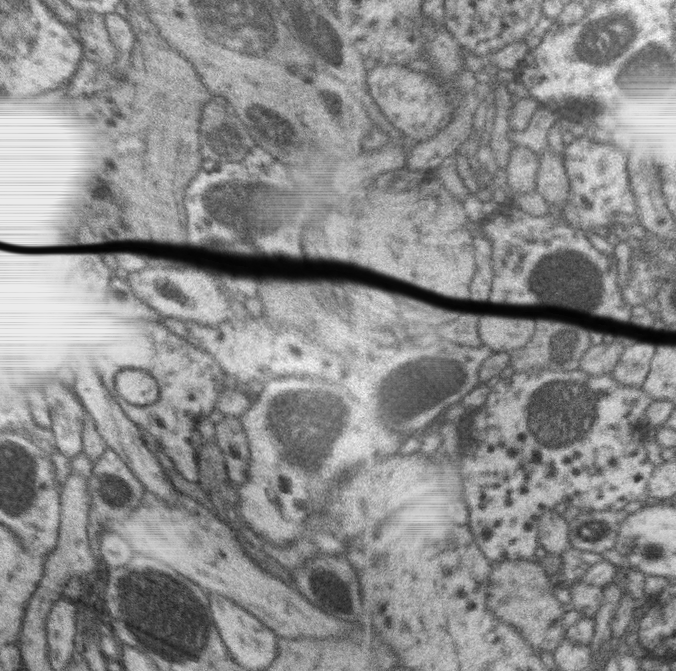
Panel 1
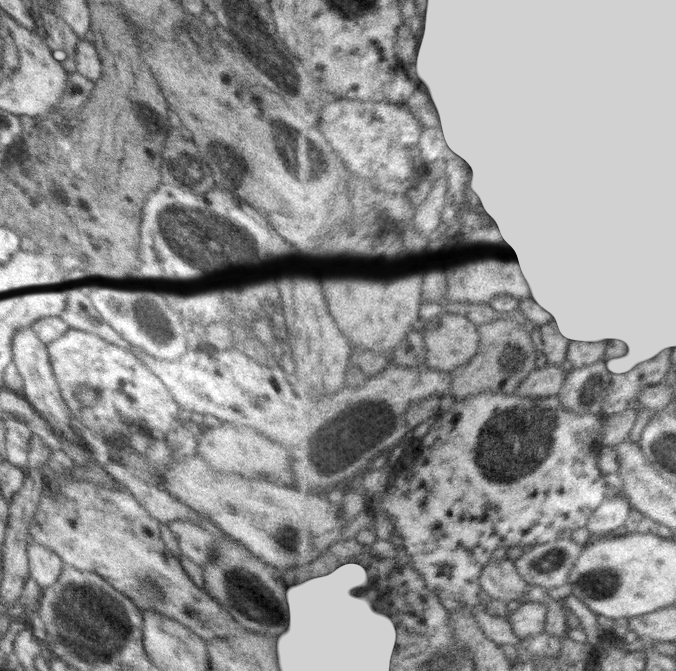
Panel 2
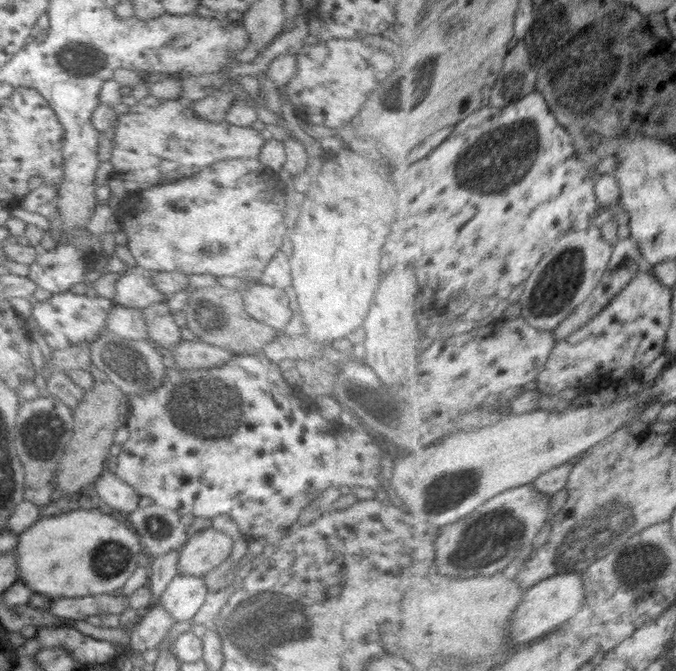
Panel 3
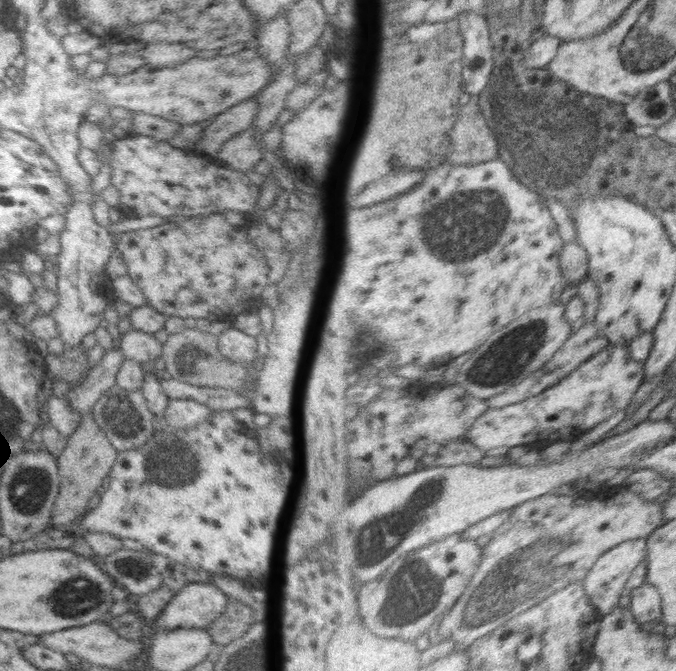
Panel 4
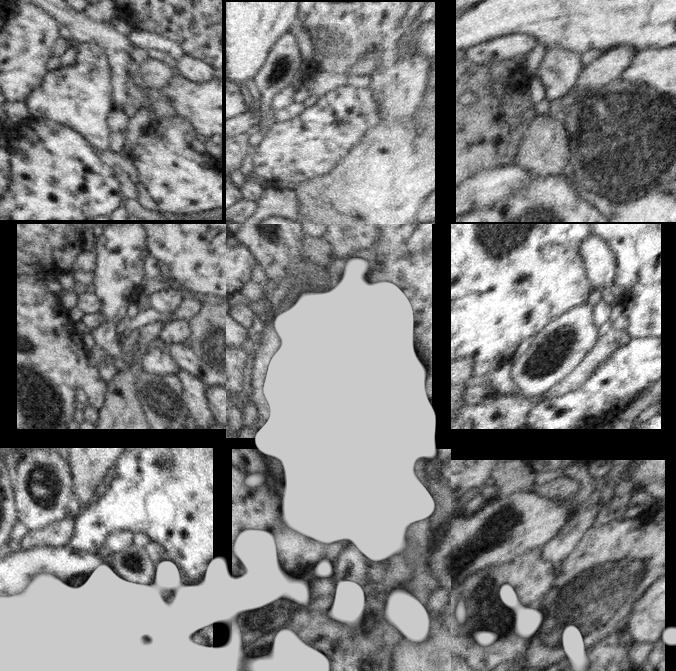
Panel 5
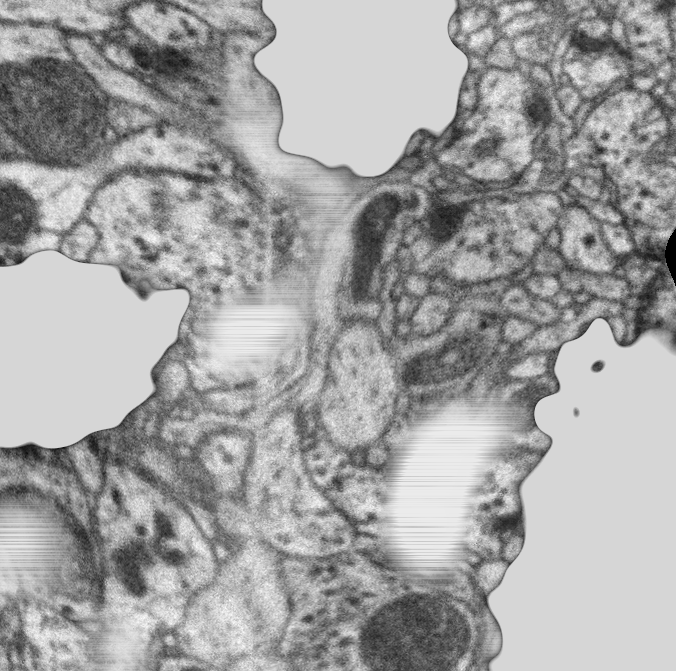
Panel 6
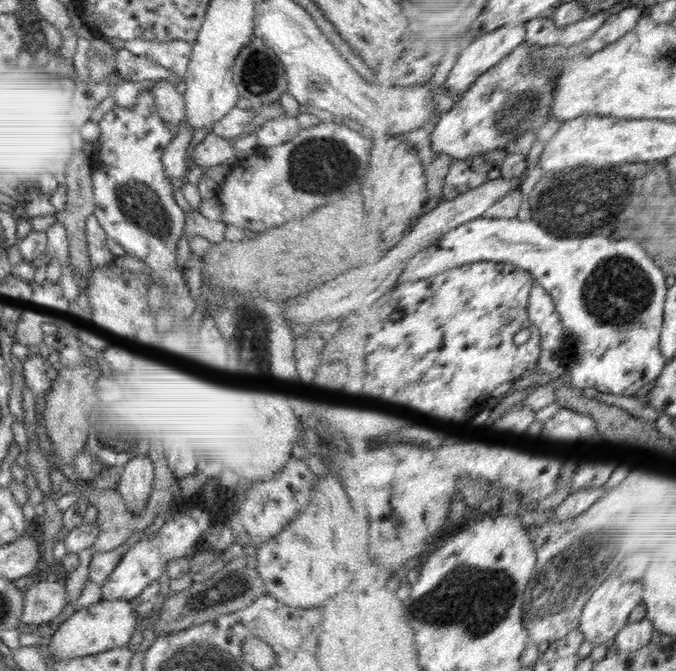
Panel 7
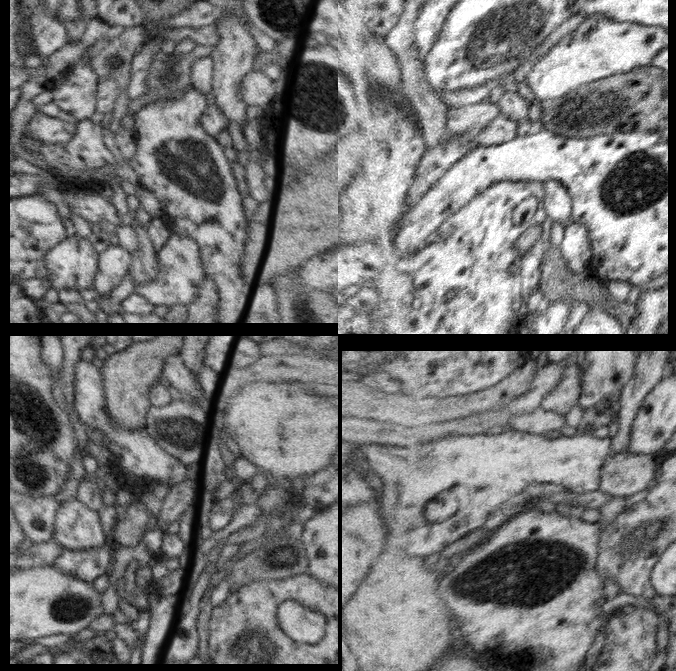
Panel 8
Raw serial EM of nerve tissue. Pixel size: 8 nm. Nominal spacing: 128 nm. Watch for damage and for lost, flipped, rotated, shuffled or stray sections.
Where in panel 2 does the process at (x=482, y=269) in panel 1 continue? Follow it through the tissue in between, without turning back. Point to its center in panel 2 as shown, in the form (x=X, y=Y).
(x=433, y=287)

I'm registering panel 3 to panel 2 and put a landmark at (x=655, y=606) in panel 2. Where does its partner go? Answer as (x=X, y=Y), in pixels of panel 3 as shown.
(x=66, y=587)

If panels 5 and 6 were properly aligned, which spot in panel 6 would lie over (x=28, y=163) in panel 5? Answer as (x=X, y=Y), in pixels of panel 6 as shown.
(x=649, y=132)

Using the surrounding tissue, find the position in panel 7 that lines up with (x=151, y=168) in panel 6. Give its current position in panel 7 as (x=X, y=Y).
(x=483, y=255)

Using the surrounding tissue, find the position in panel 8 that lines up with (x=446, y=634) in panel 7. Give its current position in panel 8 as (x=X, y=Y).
(x=489, y=603)

